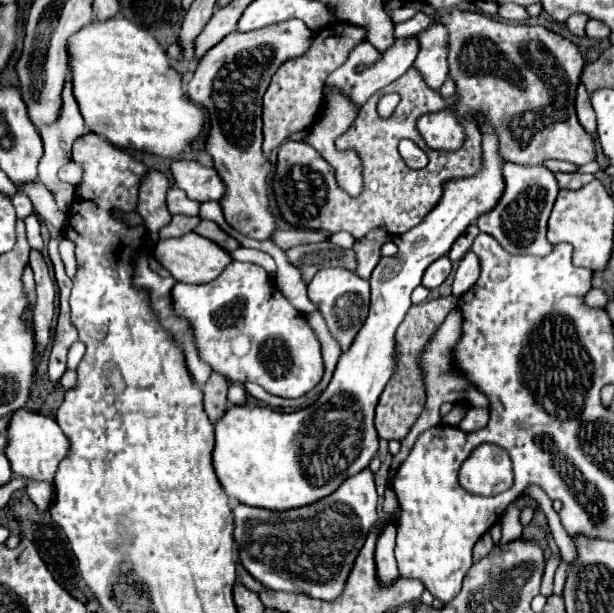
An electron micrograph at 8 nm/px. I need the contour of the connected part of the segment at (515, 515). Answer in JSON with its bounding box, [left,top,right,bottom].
[497,503,521,547]

